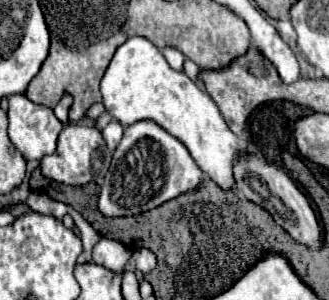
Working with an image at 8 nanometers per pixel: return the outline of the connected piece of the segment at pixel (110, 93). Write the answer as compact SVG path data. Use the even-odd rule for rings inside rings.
M133 36L117 48L101 80L101 94L105 110L123 126L139 120L157 122L189 148L199 168L211 180L215 180L223 190L235 190L231 162L235 152L249 152L247 142L227 128L219 108L205 90L183 72L173 70L151 40Z

